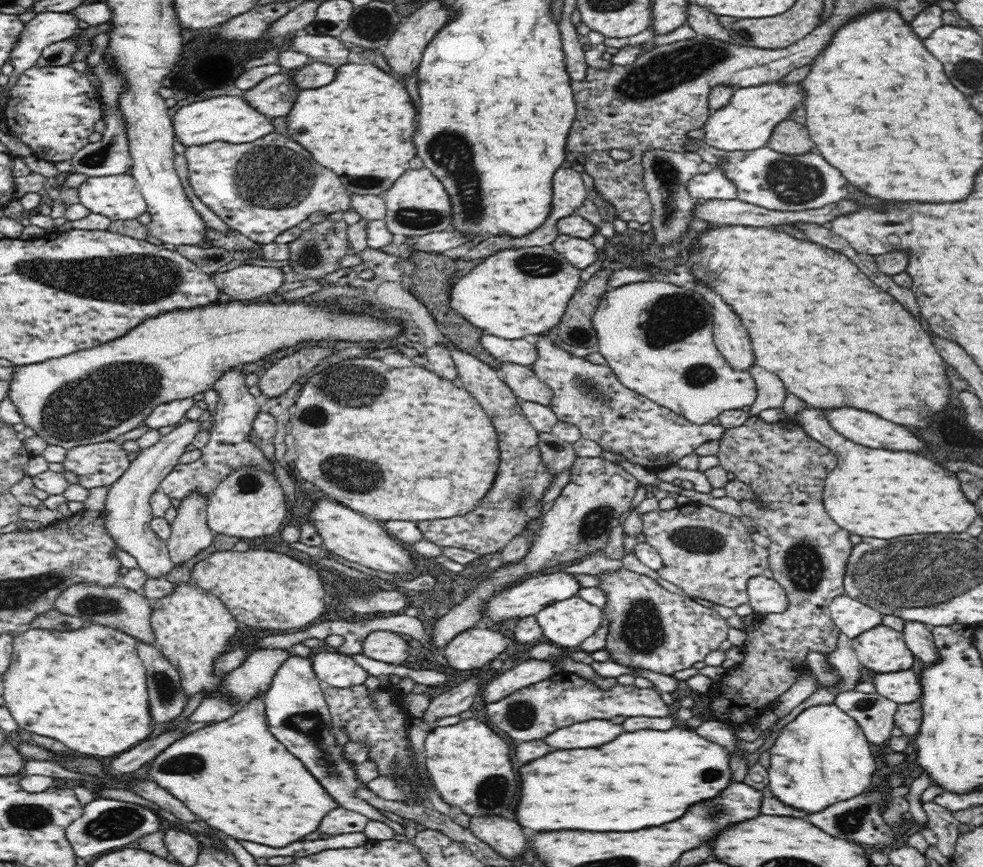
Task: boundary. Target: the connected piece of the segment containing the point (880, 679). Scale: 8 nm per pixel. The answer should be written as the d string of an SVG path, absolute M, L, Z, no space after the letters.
M912 669L884 674L876 673L873 683L878 694L896 704L910 704L922 700L923 690L920 678Z

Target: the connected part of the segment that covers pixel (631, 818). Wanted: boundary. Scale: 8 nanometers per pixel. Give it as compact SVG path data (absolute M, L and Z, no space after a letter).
M670 728L666 732L662 730L636 730L636 732L626 732L620 734L616 740L602 744L598 748L590 748L590 750L558 750L548 754L546 758L538 758L536 762L530 762L526 766L520 768L520 776L522 776L522 794L520 794L520 804L516 808L516 818L522 827L532 829L538 832L548 832L548 830L590 830L590 832L632 832L632 830L642 830L642 828L650 828L650 826L662 826L666 822L678 820L682 814L686 814L686 810L698 802L704 800L712 800L716 798L726 786L734 782L732 779L732 771L730 770L730 754L727 750L712 742L706 740L702 736L698 736L696 732L688 730L688 728Z

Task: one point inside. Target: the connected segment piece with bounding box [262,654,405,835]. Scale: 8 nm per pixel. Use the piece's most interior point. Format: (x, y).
(297, 714)

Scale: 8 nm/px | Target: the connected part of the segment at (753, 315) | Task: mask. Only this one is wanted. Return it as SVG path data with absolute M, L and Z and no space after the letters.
M723 225L715 229L708 229L699 236L697 246L698 250L694 251L688 260L684 260L688 265L692 266L693 276L706 284L711 284L713 289L742 318L742 322L748 328L748 334L752 338L755 364L768 370L768 372L776 374L782 380L787 392L796 395L798 399L803 400L808 406L820 409L822 412L846 406L862 408L866 412L878 414L880 418L886 418L886 420L890 420L894 424L900 424L900 426L926 428L928 426L928 414L930 412L942 412L950 404L952 398L955 397L955 391L952 390L948 380L946 380L946 372L944 372L946 364L938 356L932 340L928 338L928 334L924 332L920 322L910 312L906 312L890 294L886 294L884 290L878 290L878 286L872 280L868 280L868 276L864 276L864 273L860 272L860 269L848 257L838 254L832 249L828 252L825 246L814 244L814 242L800 242L800 240L796 240L796 238L782 231L768 229L768 227Z

